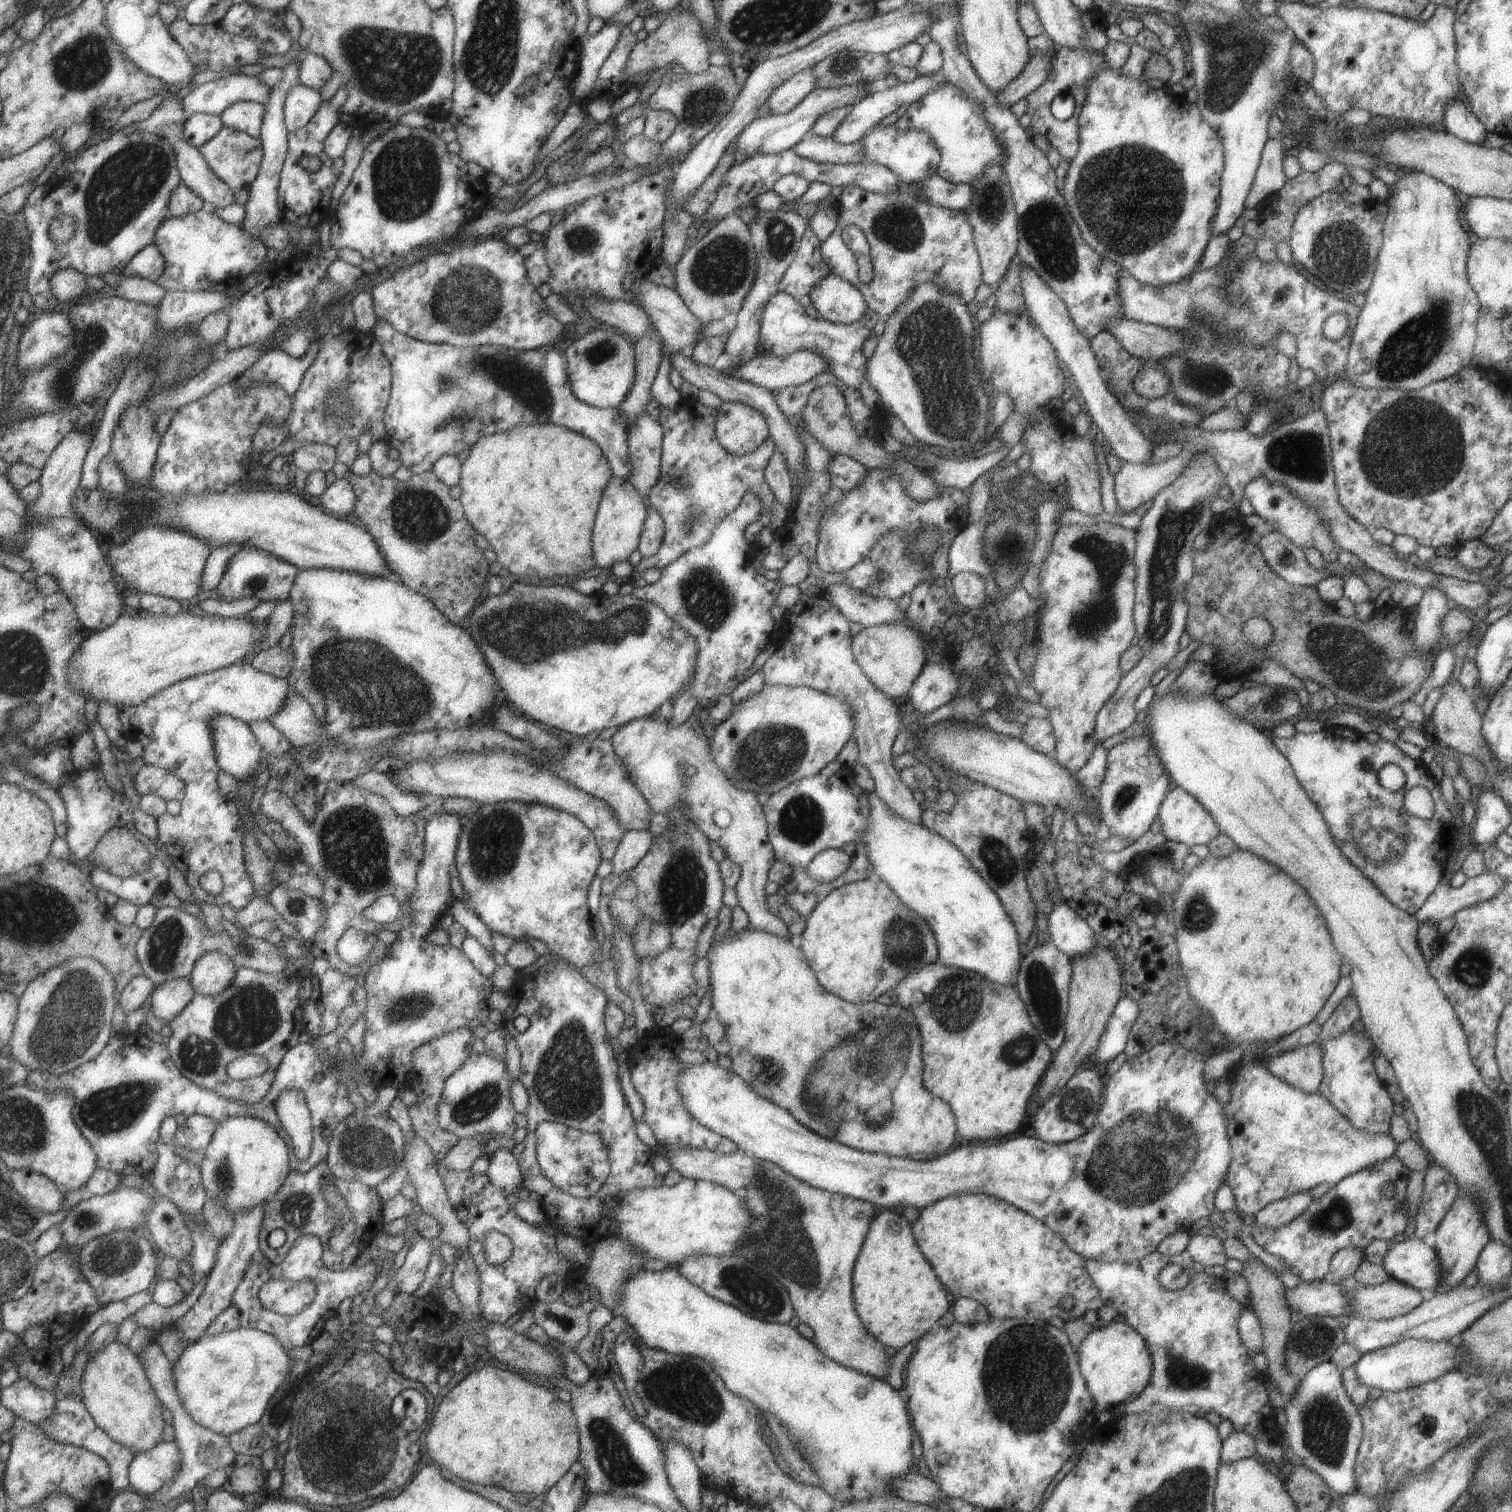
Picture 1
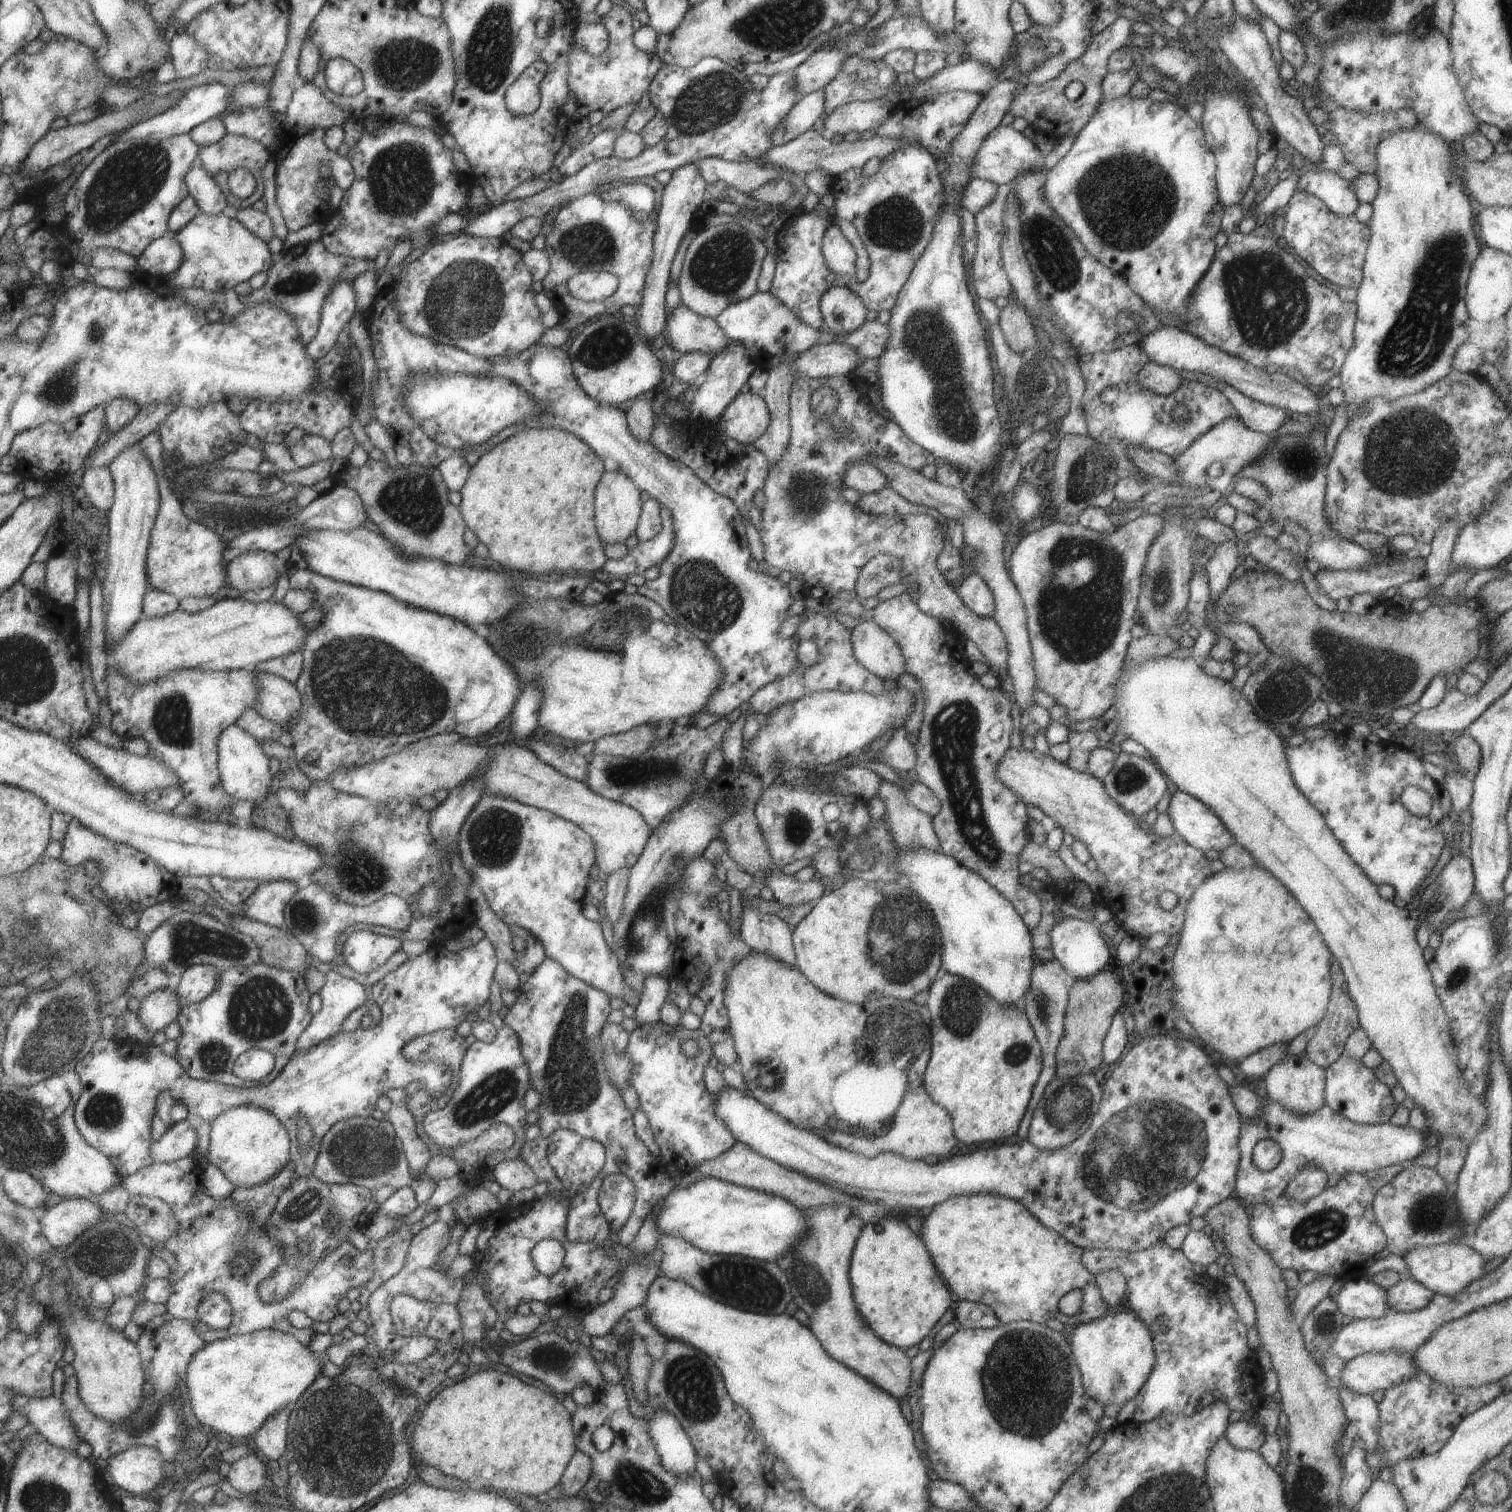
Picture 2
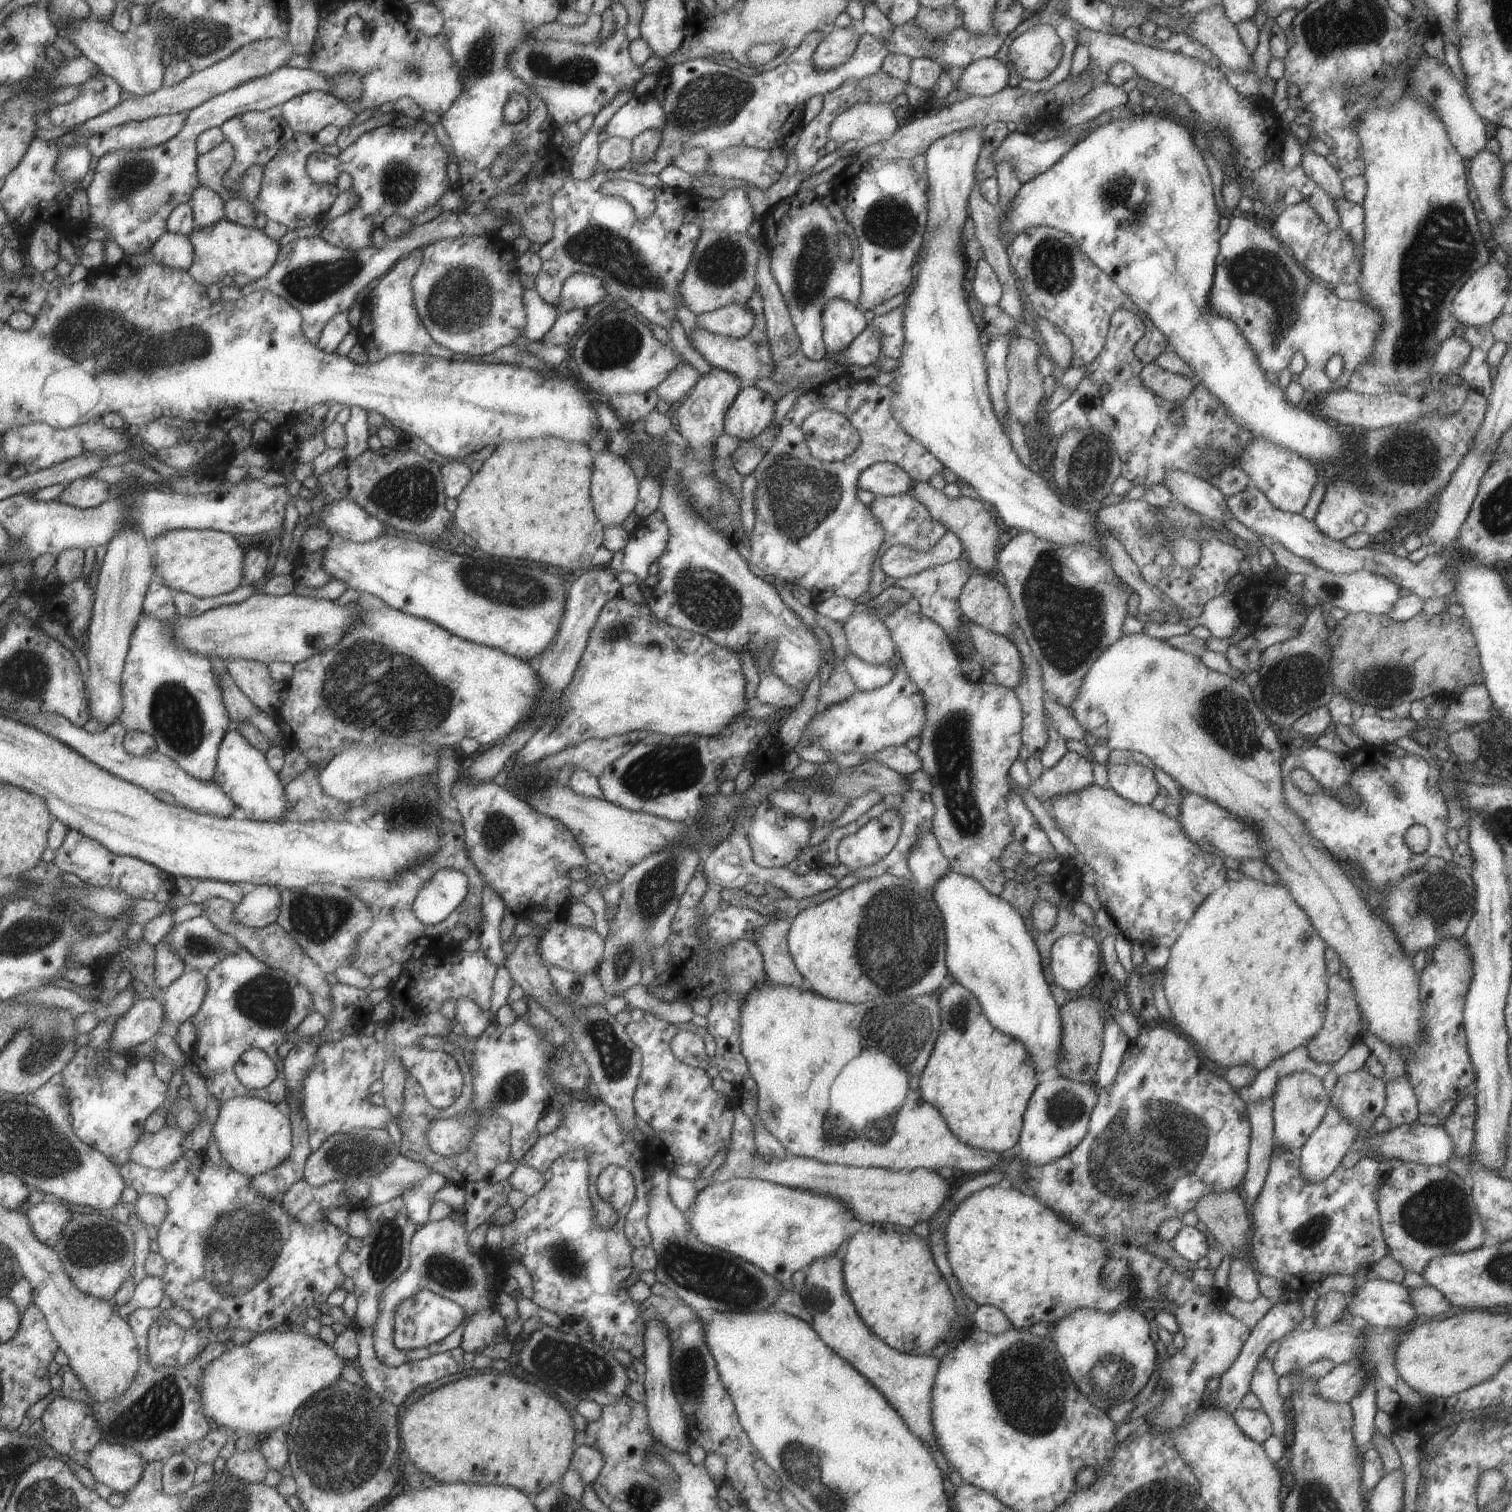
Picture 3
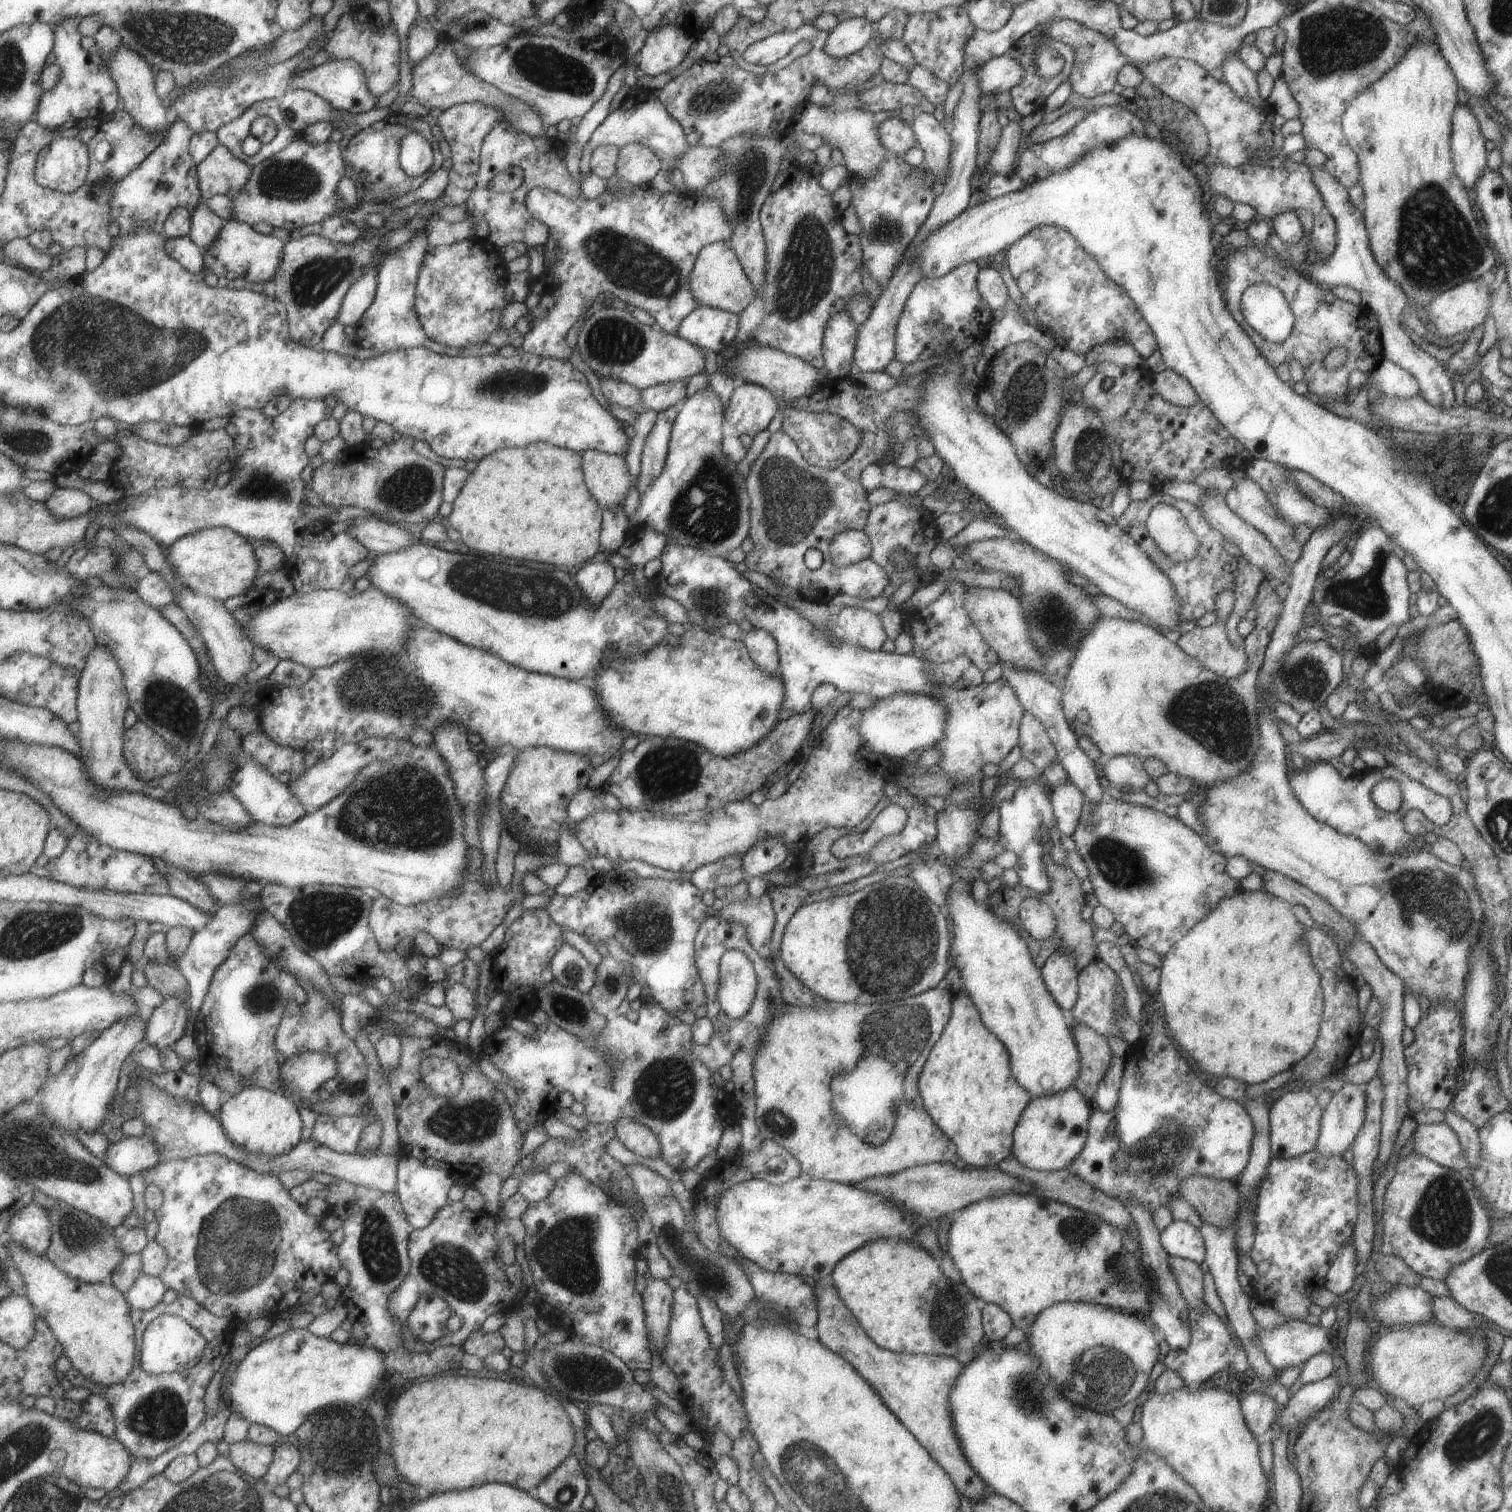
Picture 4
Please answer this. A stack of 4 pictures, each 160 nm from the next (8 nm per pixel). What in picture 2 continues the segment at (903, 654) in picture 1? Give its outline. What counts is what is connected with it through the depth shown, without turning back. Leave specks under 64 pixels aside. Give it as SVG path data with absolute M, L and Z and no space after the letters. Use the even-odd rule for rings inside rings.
M868 617L850 629L850 641L857 662L882 681L897 684L896 680L906 672L900 648Z

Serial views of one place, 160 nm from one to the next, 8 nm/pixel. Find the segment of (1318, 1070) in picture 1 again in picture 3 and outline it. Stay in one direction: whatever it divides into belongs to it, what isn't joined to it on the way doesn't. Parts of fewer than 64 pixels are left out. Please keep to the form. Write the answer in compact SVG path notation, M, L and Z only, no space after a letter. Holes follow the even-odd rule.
M1301 1071L1282 1076L1275 1083L1271 1096L1275 1144L1287 1151L1298 1152L1305 1139L1317 1128L1327 1108L1330 1107L1328 1097L1321 1085L1321 1079L1311 1073Z

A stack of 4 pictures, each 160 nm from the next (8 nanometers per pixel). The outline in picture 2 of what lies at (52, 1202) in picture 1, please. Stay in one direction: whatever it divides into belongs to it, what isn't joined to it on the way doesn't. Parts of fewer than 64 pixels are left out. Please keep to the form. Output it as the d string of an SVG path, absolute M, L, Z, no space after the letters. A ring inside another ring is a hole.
M10 1169L3 1178L7 1194L16 1203L41 1212L41 1207L45 1206L51 1192L40 1180L30 1172L19 1169Z

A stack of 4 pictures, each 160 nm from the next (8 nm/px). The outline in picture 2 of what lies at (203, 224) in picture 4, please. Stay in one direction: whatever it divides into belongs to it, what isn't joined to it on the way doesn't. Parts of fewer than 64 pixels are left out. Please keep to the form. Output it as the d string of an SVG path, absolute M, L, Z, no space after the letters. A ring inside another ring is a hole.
M197 161L186 172L185 181L186 188L198 203L201 213L216 215L228 205L219 185Z

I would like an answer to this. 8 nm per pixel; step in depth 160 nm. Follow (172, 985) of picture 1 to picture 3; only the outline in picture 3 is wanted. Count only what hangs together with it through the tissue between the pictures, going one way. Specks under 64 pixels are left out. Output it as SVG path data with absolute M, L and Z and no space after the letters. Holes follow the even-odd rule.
M149 995L137 999L133 1008L117 1020L107 1051L131 1055L133 1047L158 1034L165 1019L165 1009L158 999Z

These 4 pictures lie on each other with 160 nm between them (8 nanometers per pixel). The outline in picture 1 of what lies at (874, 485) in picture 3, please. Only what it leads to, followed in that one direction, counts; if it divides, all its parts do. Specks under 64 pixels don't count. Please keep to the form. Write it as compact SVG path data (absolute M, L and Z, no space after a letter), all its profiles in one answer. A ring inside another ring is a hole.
M835 454L835 458L831 458L831 464L827 468L827 475L831 478L831 487L843 493L851 491L851 488L857 488L857 484L865 478L865 474L867 474L867 469L859 462L841 454Z

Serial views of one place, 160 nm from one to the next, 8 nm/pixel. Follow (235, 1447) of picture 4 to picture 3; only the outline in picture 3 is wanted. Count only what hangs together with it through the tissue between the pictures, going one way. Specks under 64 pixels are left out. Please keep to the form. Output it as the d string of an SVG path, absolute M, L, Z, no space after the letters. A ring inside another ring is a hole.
M256 1449L235 1450L225 1465L225 1472L244 1483L263 1483L268 1469L263 1455Z

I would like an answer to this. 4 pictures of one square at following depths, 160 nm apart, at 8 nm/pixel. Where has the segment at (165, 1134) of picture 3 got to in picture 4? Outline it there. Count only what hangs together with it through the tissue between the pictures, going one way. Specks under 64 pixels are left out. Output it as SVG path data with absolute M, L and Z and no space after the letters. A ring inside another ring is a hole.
M147 1135L125 1137L121 1142L109 1145L106 1162L111 1169L131 1176L154 1167L160 1160L158 1146Z

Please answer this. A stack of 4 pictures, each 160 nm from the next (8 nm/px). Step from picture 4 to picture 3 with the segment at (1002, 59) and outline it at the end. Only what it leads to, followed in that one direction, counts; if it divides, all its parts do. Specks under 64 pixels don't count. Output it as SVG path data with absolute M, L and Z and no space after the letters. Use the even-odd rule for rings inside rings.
M981 57L963 67L956 89L966 95L986 97L1008 84L1009 72L993 57Z

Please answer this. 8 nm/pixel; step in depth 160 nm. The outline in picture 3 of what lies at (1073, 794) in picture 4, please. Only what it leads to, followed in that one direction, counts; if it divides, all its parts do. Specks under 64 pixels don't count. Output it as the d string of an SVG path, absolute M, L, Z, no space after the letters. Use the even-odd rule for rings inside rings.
M1067 751L1055 766L1043 769L1038 779L1031 780L1029 790L1045 802L1049 797L1073 792L1093 783L1092 764L1083 755Z

